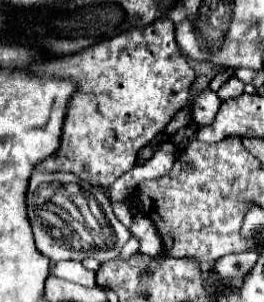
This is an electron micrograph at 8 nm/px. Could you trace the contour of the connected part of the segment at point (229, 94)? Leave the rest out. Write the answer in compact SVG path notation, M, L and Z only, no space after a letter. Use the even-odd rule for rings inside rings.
M231 77L225 85L221 85L221 89L217 91L217 97L221 101L227 101L227 99L233 99L233 97L239 97L243 93L243 81L239 81L237 77Z

